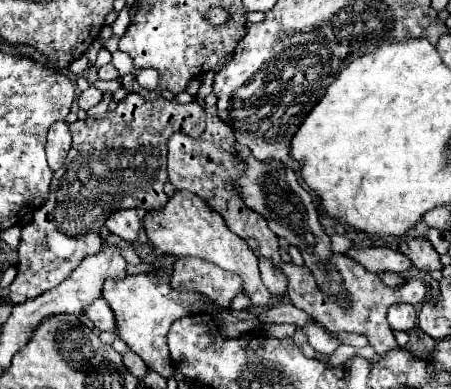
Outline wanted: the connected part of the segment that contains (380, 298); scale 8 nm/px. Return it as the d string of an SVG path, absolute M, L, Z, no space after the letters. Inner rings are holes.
M339 253L339 255L333 255L333 263L339 267L339 273L343 275L345 289L347 289L347 293L349 293L349 297L351 297L351 307L349 307L347 311L341 309L339 303L335 303L335 299L327 299L327 295L323 295L323 293L319 291L313 275L307 273L305 267L297 267L297 265L293 265L293 263L281 263L279 267L281 267L281 271L287 275L287 279L289 279L289 289L287 289L289 301L291 301L297 309L309 313L309 315L311 315L317 323L321 323L327 331L333 331L333 333L337 333L337 331L351 331L351 333L367 335L367 337L369 337L369 345L375 347L375 351L377 351L381 357L385 357L385 353L391 351L391 349L399 349L397 341L393 341L393 331L391 331L391 327L389 327L389 323L387 323L387 309L389 309L391 305L403 303L403 301L405 301L405 303L411 303L411 305L421 303L421 301L425 299L425 295L427 295L425 283L419 281L419 279L409 279L403 287L391 289L391 287L387 287L387 285L381 281L379 275L365 271L359 263L355 263L353 259L349 259L349 257L341 255L341 253Z

